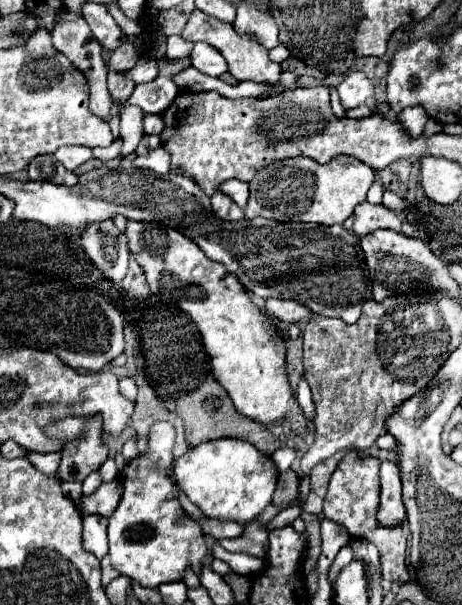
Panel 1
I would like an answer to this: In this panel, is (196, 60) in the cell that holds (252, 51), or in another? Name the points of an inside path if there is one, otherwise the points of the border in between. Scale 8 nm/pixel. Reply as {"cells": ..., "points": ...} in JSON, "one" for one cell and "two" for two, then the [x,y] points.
{"cells":"two","points":[[194,43],[206,42],[208,45],[211,45],[213,48],[219,50],[219,52],[223,55],[224,61],[227,61],[228,71]]}

